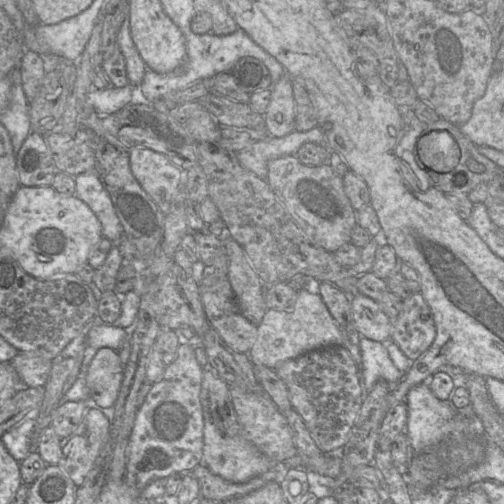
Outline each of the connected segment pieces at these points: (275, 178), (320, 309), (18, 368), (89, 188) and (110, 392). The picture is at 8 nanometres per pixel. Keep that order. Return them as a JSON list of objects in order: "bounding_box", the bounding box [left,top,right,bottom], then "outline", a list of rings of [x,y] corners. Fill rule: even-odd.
[{"bounding_box":[266,155,357,253],"outline":[[[296,155],[278,157],[269,161],[266,180],[279,201],[314,244],[333,253],[350,242],[352,229],[357,223],[356,211],[344,191],[343,178],[333,171],[328,162],[308,166]]]},{"bounding_box":[248,287,343,369],"outline":[[[306,287],[297,292],[295,301],[283,310],[267,309],[261,323],[257,327],[257,338],[248,352],[254,366],[265,366],[274,369],[276,365],[288,359],[329,346],[343,346],[343,336],[337,322],[331,316],[327,306],[315,287]]]},{"bounding_box":[9,353,54,388],"outline":[[[18,353],[9,363],[21,385],[35,388],[45,385],[54,361],[39,353]]]},{"bounding_box":[75,170,124,244],"outline":[[[87,170],[78,174],[75,183],[75,195],[95,213],[101,223],[103,236],[117,244],[124,236],[124,229],[98,171]]]},{"bounding_box":[85,348,124,410],"outline":[[[101,348],[93,357],[85,375],[90,405],[101,410],[111,410],[116,402],[124,366],[115,350]]]}]

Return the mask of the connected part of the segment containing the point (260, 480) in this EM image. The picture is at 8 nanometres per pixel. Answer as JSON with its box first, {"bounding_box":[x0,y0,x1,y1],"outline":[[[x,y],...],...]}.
{"bounding_box":[189,464,289,501],"outline":[[[204,464],[189,471],[199,483],[200,495],[214,501],[225,501],[233,497],[247,495],[270,481],[280,484],[281,479],[289,468],[285,464],[277,464],[266,473],[252,478],[249,482],[233,483],[213,474]]]}

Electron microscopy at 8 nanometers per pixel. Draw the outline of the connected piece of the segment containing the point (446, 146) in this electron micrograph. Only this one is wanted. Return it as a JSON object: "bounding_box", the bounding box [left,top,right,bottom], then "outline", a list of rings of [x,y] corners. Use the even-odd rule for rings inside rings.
{"bounding_box":[416,130,460,173],"outline":[[[445,130],[431,131],[422,136],[416,145],[421,162],[437,173],[453,170],[460,159],[460,148]]]}

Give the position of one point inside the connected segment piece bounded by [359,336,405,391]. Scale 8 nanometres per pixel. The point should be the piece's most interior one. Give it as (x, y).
(376, 363)

